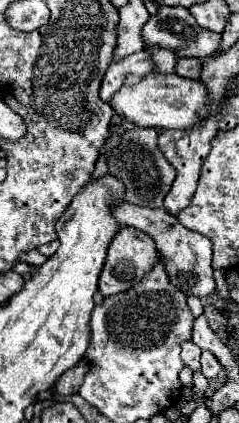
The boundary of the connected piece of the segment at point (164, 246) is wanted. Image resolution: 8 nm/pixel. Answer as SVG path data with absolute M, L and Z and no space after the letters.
M121 202L113 214L119 220L119 224L133 226L133 228L149 234L155 240L155 246L165 262L167 276L171 278L171 284L175 284L183 294L197 296L197 298L207 298L209 294L213 294L213 290L215 290L213 268L211 268L213 248L211 248L211 240L207 236L201 236L197 232L187 230L165 208L153 210L153 208L141 208L141 206L133 206L129 202Z

